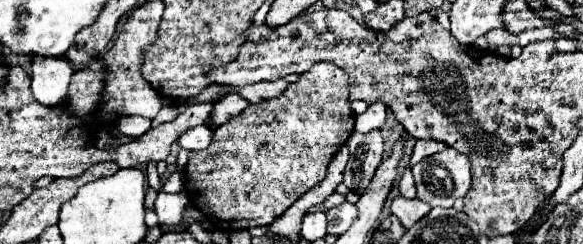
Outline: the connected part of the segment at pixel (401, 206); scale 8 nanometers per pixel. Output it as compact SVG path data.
M395 197L391 201L391 213L403 223L403 227L415 225L425 213L429 213L429 203L423 203L421 199L405 199L405 197Z

